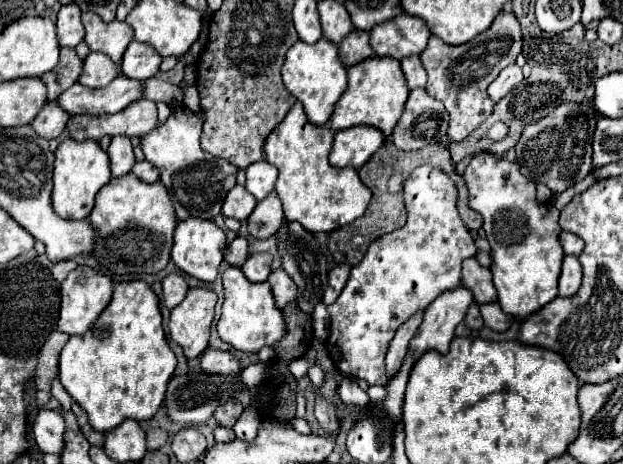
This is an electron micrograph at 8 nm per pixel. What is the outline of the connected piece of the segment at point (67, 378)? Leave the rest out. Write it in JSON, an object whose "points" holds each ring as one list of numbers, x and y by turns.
{"points":[[145,281,115,285,113,297,85,335,73,335,61,351,59,377,67,393,83,405,95,431,111,431,125,419,151,419,165,397,177,359,165,331,159,297]]}

